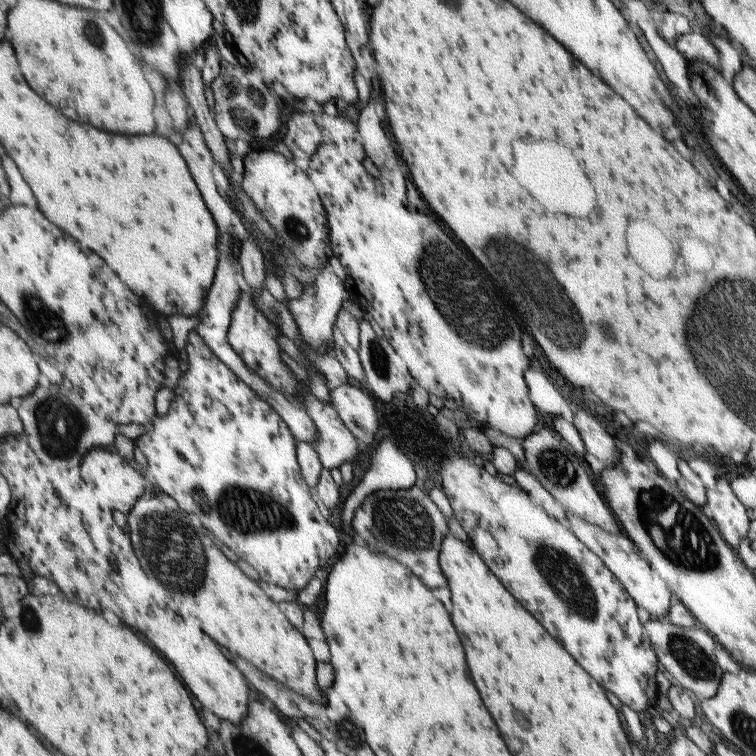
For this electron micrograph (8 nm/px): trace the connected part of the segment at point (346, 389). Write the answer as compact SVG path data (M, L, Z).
M336 383L330 388L332 406L358 444L372 444L378 430L376 410L368 391L357 384Z

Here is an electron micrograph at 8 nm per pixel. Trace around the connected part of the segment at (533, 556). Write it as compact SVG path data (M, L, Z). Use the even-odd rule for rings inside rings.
M449 456L442 464L443 492L450 502L453 517L466 531L470 544L476 544L476 552L496 568L496 576L544 620L544 628L552 632L552 636L560 636L564 644L568 644L568 652L617 696L622 704L632 708L634 712L644 712L658 700L659 690L656 686L656 672L659 660L655 650L650 646L650 639L644 636L642 624L636 614L636 604L624 588L619 577L603 563L595 552L587 547L575 535L570 524L560 524L559 516L548 514L542 504L524 492L517 484L508 485L498 475L490 475L484 467L479 468L462 456Z

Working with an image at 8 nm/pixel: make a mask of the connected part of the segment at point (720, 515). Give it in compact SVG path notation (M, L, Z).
M724 478L716 481L714 488L706 490L707 502L710 508L714 508L714 518L720 524L720 530L724 532L724 538L728 544L738 548L741 538L748 534L751 521L750 513L734 494L731 487Z

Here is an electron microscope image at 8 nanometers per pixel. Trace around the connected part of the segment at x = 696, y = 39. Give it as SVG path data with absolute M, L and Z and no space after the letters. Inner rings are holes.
M696 29L680 35L675 42L675 48L688 62L703 62L710 64L712 68L716 68L720 72L722 70L716 47L708 36L702 35Z

